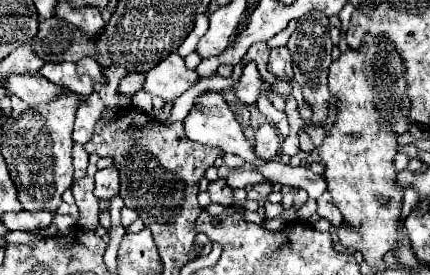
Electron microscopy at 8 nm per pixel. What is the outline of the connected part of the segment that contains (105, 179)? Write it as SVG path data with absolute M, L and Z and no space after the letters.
M115 165L101 169L95 173L95 197L99 199L111 199L119 193L119 169Z

